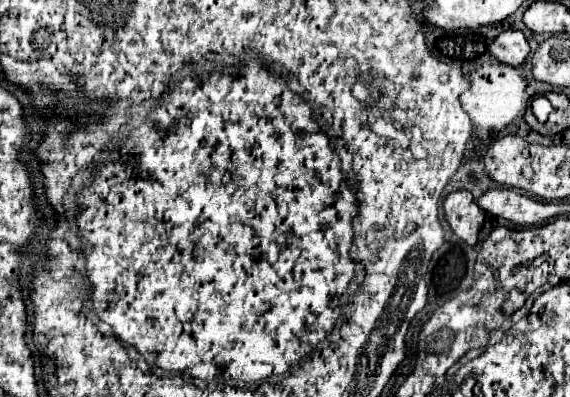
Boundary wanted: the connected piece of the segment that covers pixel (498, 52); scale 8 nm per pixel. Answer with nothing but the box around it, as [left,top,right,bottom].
[488,30,530,66]

